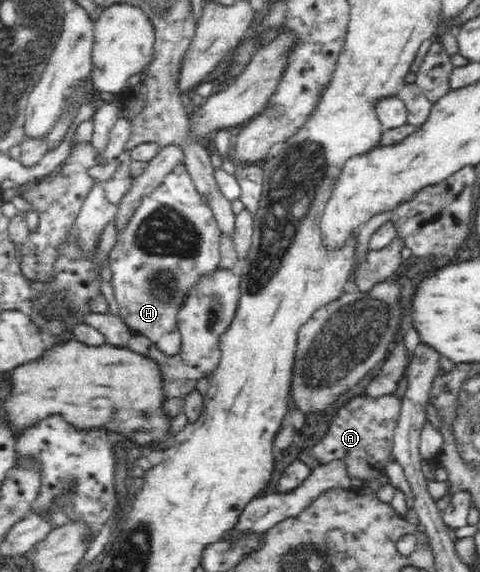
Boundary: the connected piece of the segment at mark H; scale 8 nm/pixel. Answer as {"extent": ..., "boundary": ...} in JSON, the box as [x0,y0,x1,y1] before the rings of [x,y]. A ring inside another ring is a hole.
{"extent":[107,163,221,355],"boundary":[[[181,163],[174,166],[163,182],[141,199],[136,213],[126,223],[121,234],[117,234],[116,245],[107,254],[121,320],[133,334],[146,336],[165,355],[177,355],[182,345],[177,328],[177,310],[184,304],[188,293],[195,288],[196,281],[219,268],[221,232],[216,216],[203,202],[203,196],[195,188],[187,167]]]}

